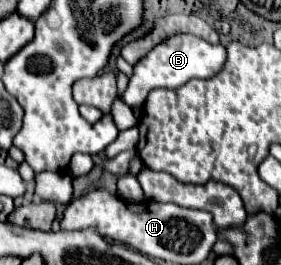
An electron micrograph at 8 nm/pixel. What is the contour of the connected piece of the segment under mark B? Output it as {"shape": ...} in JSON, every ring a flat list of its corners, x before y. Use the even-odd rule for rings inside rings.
{"shape":[[177,34,173,38,167,38,159,46,155,46,143,60,135,64,133,76,123,94,123,100,129,106,141,106,147,94,155,88,179,88,191,78,213,78,213,74,219,74,221,66,225,66,223,44,209,44,203,38,197,38,191,34]]}

